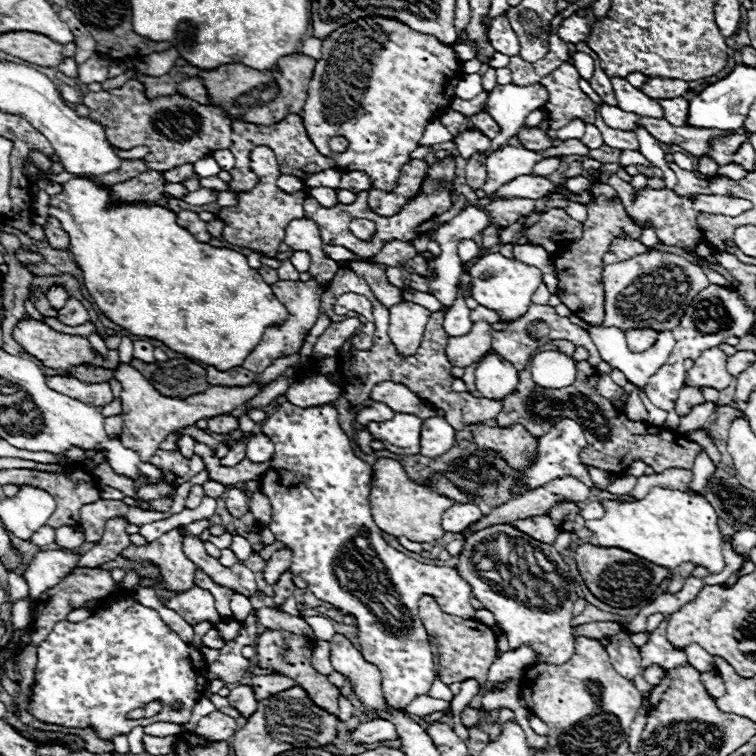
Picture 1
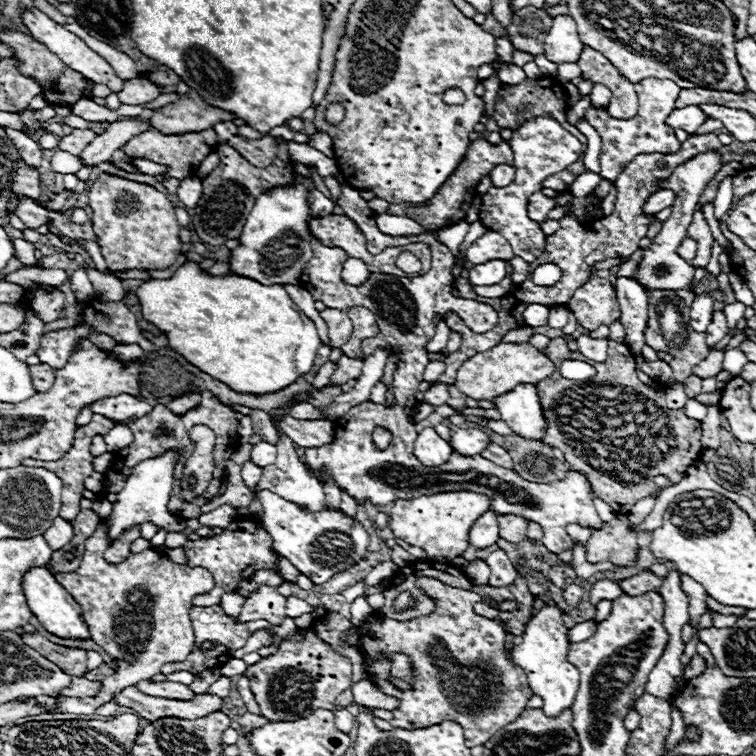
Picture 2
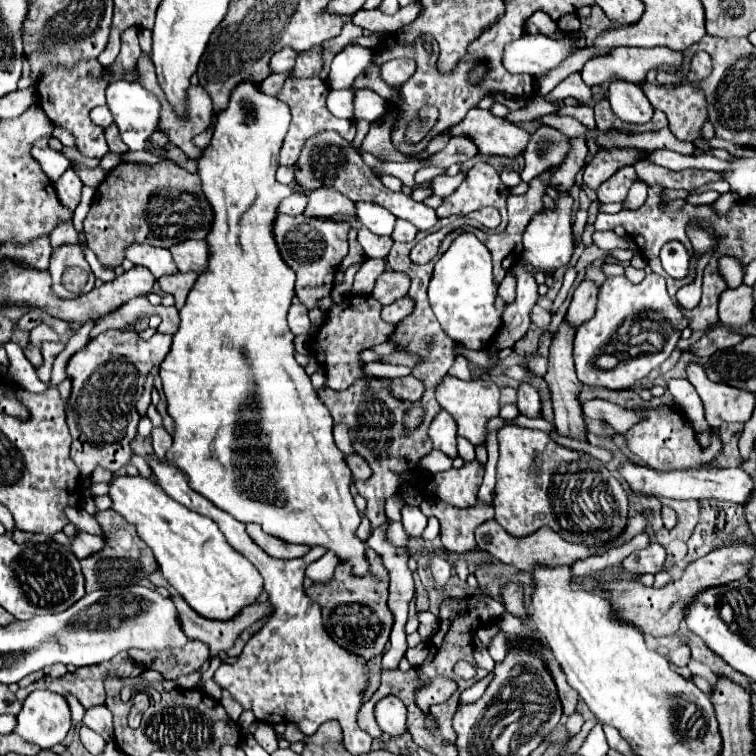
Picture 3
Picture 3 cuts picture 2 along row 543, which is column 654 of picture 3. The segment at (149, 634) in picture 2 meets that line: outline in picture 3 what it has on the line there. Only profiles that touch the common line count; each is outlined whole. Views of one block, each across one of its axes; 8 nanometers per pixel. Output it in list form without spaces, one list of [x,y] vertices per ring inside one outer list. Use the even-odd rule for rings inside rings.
[[[650,82],[640,84],[646,98],[656,110],[662,110],[668,116],[670,130],[678,140],[692,142],[700,136],[700,128],[706,114],[706,100],[698,86],[656,86]]]

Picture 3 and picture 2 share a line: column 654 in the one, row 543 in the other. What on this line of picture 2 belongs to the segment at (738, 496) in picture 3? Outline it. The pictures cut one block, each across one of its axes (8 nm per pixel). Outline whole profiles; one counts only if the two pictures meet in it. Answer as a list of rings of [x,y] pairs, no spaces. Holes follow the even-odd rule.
[[[492,510],[484,512],[470,530],[470,546],[474,548],[490,548],[498,542],[498,522]]]

